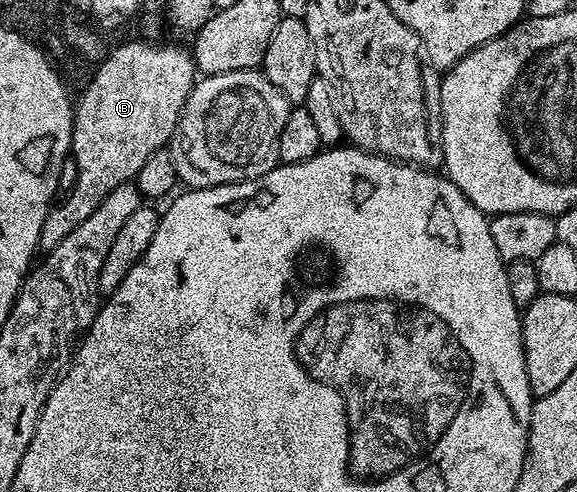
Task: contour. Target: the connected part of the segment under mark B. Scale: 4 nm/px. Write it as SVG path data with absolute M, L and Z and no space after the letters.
M132 39L122 45L115 46L111 50L111 54L107 60L102 61L99 65L99 70L95 73L90 81L86 82L83 93L83 98L78 98L77 104L74 106L73 112L75 115L75 122L71 128L72 134L77 135L77 152L73 157L73 165L75 161L75 186L68 191L64 192L59 200L52 204L51 210L45 215L45 223L41 226L41 239L39 240L39 249L44 254L52 253L57 247L57 243L61 243L61 239L65 239L65 235L69 235L69 231L73 231L73 227L77 227L81 223L85 223L85 219L89 219L89 215L93 215L93 211L97 211L97 207L101 207L101 203L114 191L117 187L134 182L135 177L141 171L141 166L144 165L145 159L149 159L149 155L153 155L159 149L164 148L174 138L175 129L179 126L179 116L185 107L185 103L191 94L191 88L194 87L197 80L197 70L195 67L194 56L190 52L187 53L183 49L178 49L175 45L146 45L143 41Z

